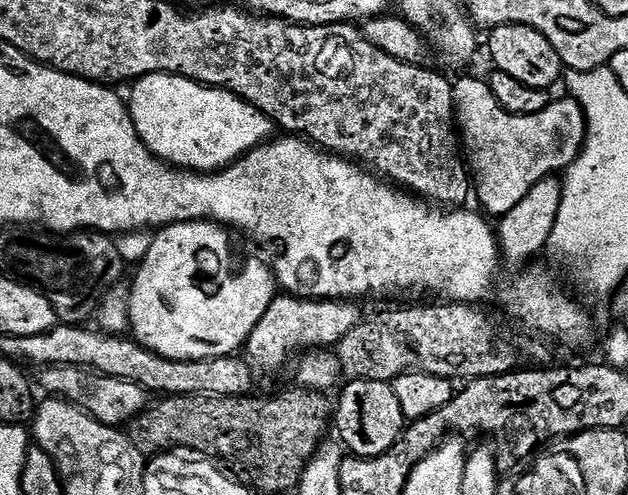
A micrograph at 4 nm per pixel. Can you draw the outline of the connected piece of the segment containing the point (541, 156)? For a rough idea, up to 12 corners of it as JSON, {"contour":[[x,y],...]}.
{"contour":[[487,79],[452,84],[474,196],[489,217],[580,157],[577,100],[511,116]]}

